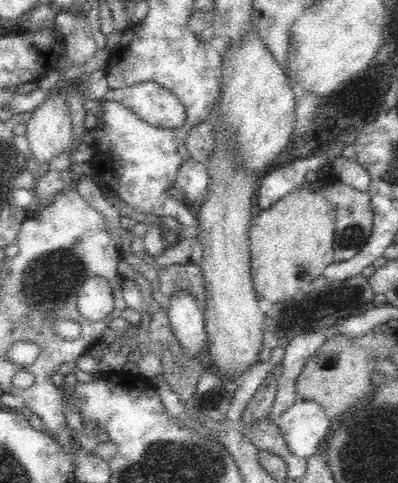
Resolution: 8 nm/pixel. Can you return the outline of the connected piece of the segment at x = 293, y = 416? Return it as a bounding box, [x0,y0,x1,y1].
[276,399,330,459]

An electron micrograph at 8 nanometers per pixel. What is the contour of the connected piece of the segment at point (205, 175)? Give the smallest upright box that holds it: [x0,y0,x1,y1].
[175,157,210,215]

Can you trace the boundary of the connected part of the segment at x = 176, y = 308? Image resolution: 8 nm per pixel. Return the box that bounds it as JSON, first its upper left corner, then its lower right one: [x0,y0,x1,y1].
[167,294,207,356]

